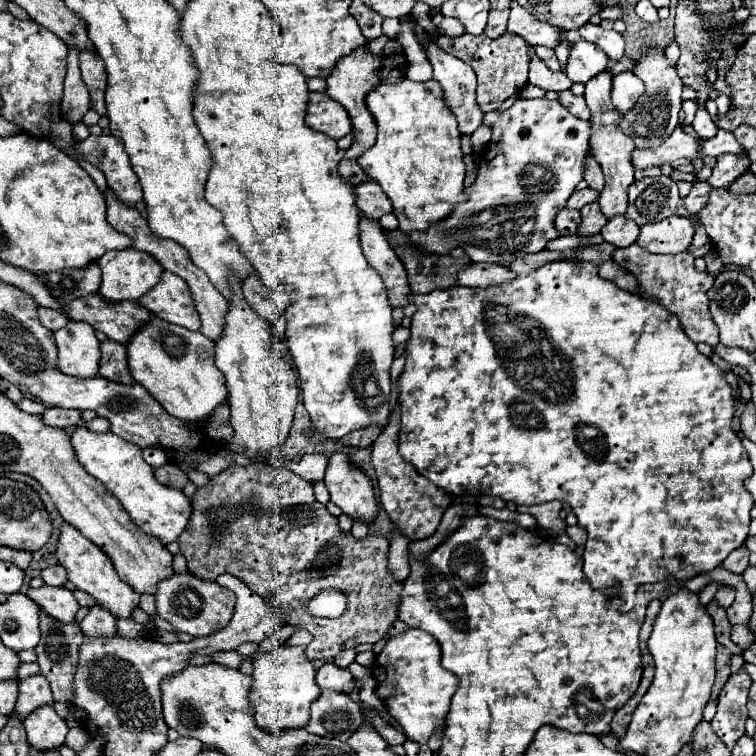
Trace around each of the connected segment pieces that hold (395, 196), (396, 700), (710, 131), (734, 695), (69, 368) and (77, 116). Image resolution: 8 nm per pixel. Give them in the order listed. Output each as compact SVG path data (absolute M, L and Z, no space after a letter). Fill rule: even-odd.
M408 77L396 81L396 83L380 83L366 95L366 107L372 113L378 137L376 143L358 157L358 165L366 171L370 179L374 179L384 193L390 197L394 215L400 221L400 231L424 231L428 223L434 223L436 219L444 219L448 211L466 199L464 195L464 163L462 163L462 151L460 151L460 131L456 123L456 115L452 115L450 107L444 103L444 91L436 81L424 81L416 83Z
M408 629L402 635L392 637L380 655L376 655L372 667L372 677L378 683L376 695L388 709L388 713L398 721L404 735L420 745L436 733L438 725L446 721L450 699L460 683L460 679L440 665L440 645L432 635L420 629Z
M698 105L696 115L694 115L694 121L692 121L692 127L694 127L694 131L696 131L702 139L710 139L710 137L714 137L716 131L718 131L716 123L712 121L712 117L708 115L708 111L706 111L704 105Z
M742 669L736 675L730 675L718 697L718 711L712 719L712 727L728 747L732 747L732 743L736 743L740 735L744 735L744 723L748 717L746 697L750 683L752 679Z
M68 321L66 327L54 333L58 345L58 367L66 375L94 377L98 375L100 341L88 323Z
M68 47L68 71L64 81L62 107L68 107L64 119L70 123L82 121L82 117L90 109L90 93L82 81L80 67L78 67L78 49L74 47Z

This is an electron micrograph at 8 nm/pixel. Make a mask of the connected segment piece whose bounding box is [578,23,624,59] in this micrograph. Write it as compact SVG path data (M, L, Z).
M586 23L584 27L578 29L578 35L582 39L598 45L610 59L622 59L622 55L624 55L624 37L614 29L606 31L600 25Z

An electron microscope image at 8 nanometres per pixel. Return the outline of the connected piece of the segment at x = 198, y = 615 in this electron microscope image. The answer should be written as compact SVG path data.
M190 571L172 573L172 577L162 579L158 583L158 591L154 597L156 597L156 615L166 619L176 631L184 631L194 637L204 637L226 627L228 621L232 619L236 603L232 591L224 589L216 581L204 581Z

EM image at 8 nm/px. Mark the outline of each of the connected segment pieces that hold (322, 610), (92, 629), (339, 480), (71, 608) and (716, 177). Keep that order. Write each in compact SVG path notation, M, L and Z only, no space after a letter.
M322 589L316 597L308 599L308 603L304 603L304 609L314 617L336 619L336 617L344 615L346 605L348 605L348 599L344 597L342 591L338 591L338 589Z
M90 607L88 615L80 623L80 629L88 637L112 635L116 633L116 617L104 607Z
M334 451L328 457L324 483L330 491L330 499L352 519L364 519L370 523L376 515L374 489L368 475L352 463L352 459Z
M42 585L40 589L28 589L28 597L40 607L44 607L48 615L60 621L74 621L74 615L80 609L74 593L68 591L66 587Z
M722 153L718 155L716 167L712 169L712 177L710 177L710 185L712 187L728 187L728 183L732 183L732 179L736 179L738 175L742 175L744 171L748 171L750 167L750 159L746 153Z

